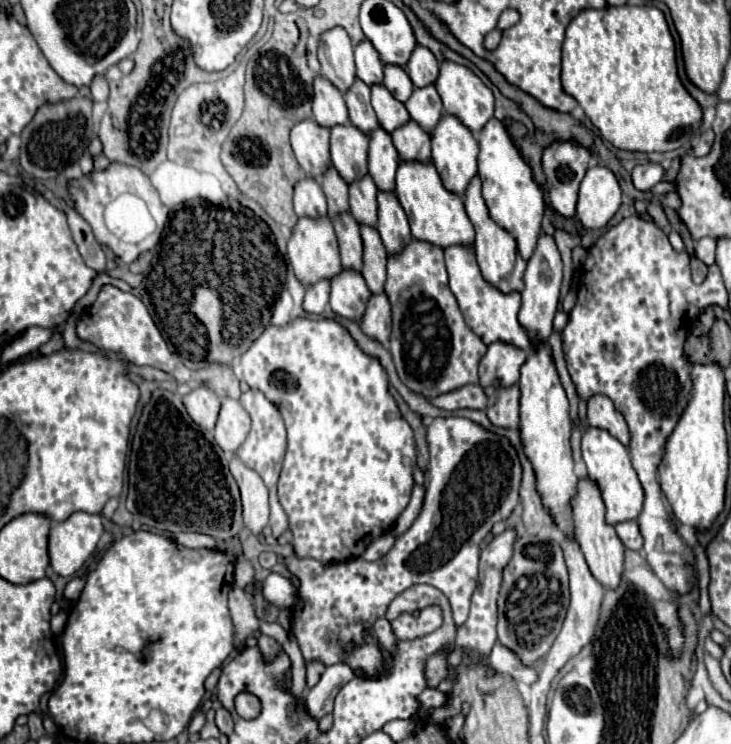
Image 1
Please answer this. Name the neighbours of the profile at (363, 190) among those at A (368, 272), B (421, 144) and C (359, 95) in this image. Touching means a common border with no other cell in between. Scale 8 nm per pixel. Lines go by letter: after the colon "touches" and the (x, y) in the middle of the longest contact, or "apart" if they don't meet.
A: touches (368, 226)
B: apart
C: apart

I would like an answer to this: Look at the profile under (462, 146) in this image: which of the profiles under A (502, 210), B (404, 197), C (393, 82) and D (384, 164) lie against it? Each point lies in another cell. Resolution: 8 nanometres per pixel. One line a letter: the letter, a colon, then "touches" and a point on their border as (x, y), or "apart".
A: touches (478, 153)
B: touches (441, 182)
C: apart
D: apart

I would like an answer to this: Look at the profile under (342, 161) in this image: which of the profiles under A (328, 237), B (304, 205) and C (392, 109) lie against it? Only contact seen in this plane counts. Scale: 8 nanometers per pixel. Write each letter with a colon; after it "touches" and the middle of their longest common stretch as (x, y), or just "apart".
A: apart
B: apart
C: apart

